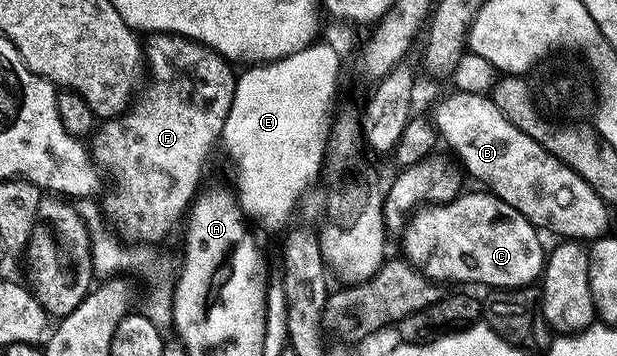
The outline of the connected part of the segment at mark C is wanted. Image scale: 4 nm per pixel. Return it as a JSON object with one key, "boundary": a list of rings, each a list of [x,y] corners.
{"boundary":[[[464,192],[448,203],[418,210],[402,237],[404,256],[423,275],[438,283],[481,283],[487,289],[518,290],[540,280],[546,267],[546,250],[540,232],[507,202],[490,192]]]}

